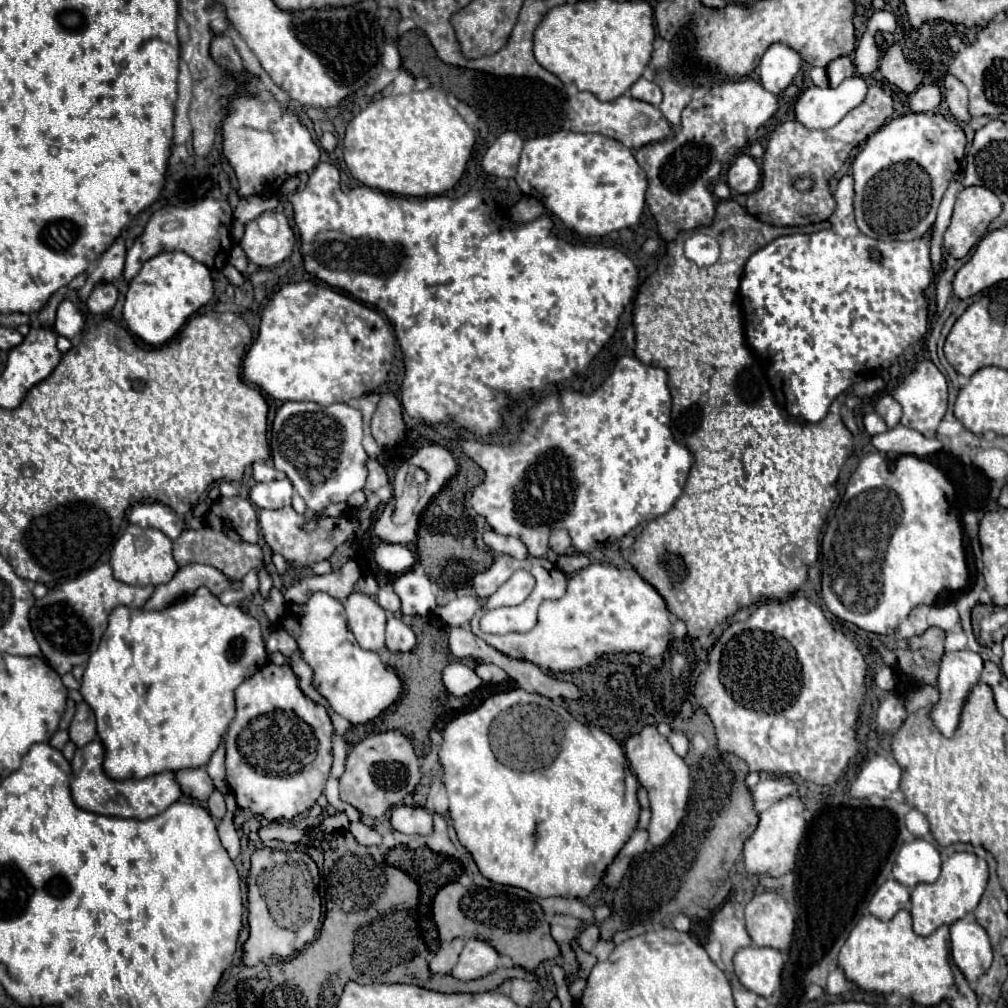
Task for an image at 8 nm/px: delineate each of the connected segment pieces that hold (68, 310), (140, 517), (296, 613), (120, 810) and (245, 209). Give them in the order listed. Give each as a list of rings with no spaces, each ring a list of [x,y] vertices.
[[[64,299],[58,307],[58,313],[56,313],[56,325],[54,329],[66,337],[66,339],[76,339],[82,329],[84,329],[84,315],[82,311],[68,299]]]
[[[162,503],[136,505],[130,513],[130,523],[140,527],[156,527],[170,539],[176,539],[184,529],[184,523]]]
[[[318,591],[310,595],[304,605],[288,603],[280,627],[284,627],[296,639],[302,659],[312,667],[312,683],[316,691],[330,703],[330,707],[338,715],[342,715],[350,723],[358,725],[372,721],[400,697],[400,677],[394,671],[386,669],[378,653],[358,647],[352,631],[346,625],[344,605],[338,599]]]
[[[90,741],[86,747],[76,749],[72,759],[72,797],[78,807],[110,817],[134,817],[134,819],[150,819],[160,815],[166,807],[176,803],[182,797],[182,789],[176,781],[174,771],[164,771],[142,781],[114,781],[108,779],[102,771],[104,763],[104,745],[100,741]]]
[[[246,197],[240,199],[236,211],[234,211],[234,225],[232,225],[232,237],[238,243],[242,239],[242,231],[246,227],[246,223],[254,221],[262,211],[270,211],[278,207],[278,197]]]

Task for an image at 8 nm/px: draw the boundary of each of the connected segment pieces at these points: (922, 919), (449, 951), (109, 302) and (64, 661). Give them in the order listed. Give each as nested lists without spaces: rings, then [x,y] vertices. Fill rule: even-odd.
[[[954,853],[942,863],[942,873],[934,883],[920,883],[912,889],[912,921],[916,935],[930,935],[942,925],[952,925],[978,905],[988,883],[988,867],[974,853]]]
[[[454,939],[454,941],[442,945],[430,961],[430,971],[432,973],[450,973],[458,961],[462,947],[464,947],[464,939]]]
[[[98,283],[98,287],[92,289],[86,305],[92,313],[106,313],[116,305],[118,291],[112,283]]]
[[[108,563],[95,565],[84,575],[52,587],[46,593],[46,597],[36,599],[36,603],[30,609],[32,631],[40,643],[42,653],[48,657],[52,669],[58,671],[58,675],[64,675],[70,673],[74,665],[86,663],[90,653],[98,649],[98,643],[108,625],[108,615],[114,607],[142,607],[152,593],[154,585],[134,587],[122,583],[112,577],[112,567]]]

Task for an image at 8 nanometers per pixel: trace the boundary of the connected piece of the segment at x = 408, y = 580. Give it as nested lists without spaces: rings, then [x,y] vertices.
[[[414,565],[414,569],[397,577],[393,582],[393,589],[402,601],[404,615],[428,615],[436,609],[430,579],[420,565]]]

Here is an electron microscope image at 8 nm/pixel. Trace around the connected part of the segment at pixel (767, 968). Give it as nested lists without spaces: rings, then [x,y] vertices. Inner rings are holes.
[[[746,947],[734,955],[734,973],[746,989],[768,999],[781,990],[785,961],[778,949]]]

